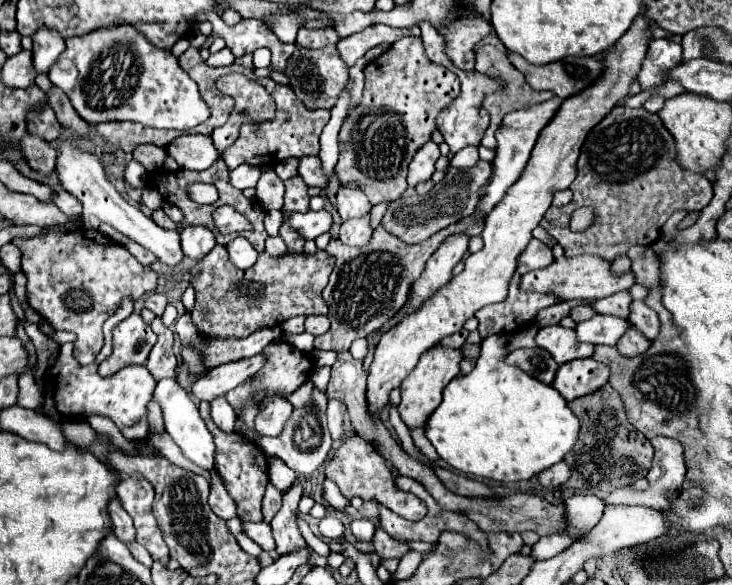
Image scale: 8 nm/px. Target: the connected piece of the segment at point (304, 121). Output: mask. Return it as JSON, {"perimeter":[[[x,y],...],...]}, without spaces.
{"perimeter":[[[256,78],[256,82],[260,82],[268,94],[276,100],[276,120],[274,122],[264,122],[260,124],[260,130],[258,132],[252,132],[252,126],[250,124],[242,124],[240,128],[240,136],[238,140],[226,148],[222,152],[222,158],[226,160],[226,166],[232,170],[240,164],[250,164],[250,166],[264,166],[268,164],[268,156],[270,156],[270,164],[278,164],[286,158],[300,158],[300,156],[314,156],[320,152],[320,144],[318,144],[318,138],[320,138],[320,132],[322,128],[328,124],[330,120],[330,112],[328,110],[306,110],[306,106],[296,98],[296,94],[292,92],[290,86],[282,86],[282,84],[276,84],[274,80],[270,78]]]}

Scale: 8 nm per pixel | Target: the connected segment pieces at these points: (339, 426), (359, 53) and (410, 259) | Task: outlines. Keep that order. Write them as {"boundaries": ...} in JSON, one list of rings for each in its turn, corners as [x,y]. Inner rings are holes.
{"boundaries":[[[[328,400],[328,428],[334,440],[344,436],[344,412],[346,406],[340,400]]],[[[374,24],[368,26],[366,30],[340,40],[336,46],[338,50],[342,50],[342,60],[346,64],[354,64],[358,58],[362,58],[370,48],[374,48],[376,44],[394,44],[396,40],[404,38],[404,36],[420,36],[420,28],[390,28],[390,26],[382,26],[382,24]]],[[[470,216],[458,224],[450,224],[450,228],[436,232],[422,244],[412,246],[388,234],[382,226],[374,230],[370,244],[362,248],[346,246],[340,240],[330,240],[326,252],[336,258],[336,266],[328,286],[324,288],[324,300],[330,308],[328,318],[332,326],[330,332],[314,338],[314,348],[346,350],[356,338],[366,338],[370,332],[386,324],[386,320],[390,320],[390,316],[394,316],[394,312],[402,308],[412,282],[418,280],[426,266],[426,260],[438,250],[438,244],[442,244],[446,236],[452,236],[454,232],[470,232],[470,236],[478,236],[484,228],[484,224],[474,224],[474,228],[466,228],[466,224],[470,224]]]]}

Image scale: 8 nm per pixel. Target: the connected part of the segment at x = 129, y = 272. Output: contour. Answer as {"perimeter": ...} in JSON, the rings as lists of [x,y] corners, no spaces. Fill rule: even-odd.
{"perimeter":[[[76,228],[76,230],[72,230],[72,232],[42,232],[42,234],[38,234],[38,236],[34,236],[34,238],[18,236],[18,238],[14,238],[12,242],[22,250],[22,272],[24,272],[26,278],[28,278],[28,286],[26,286],[26,290],[28,290],[28,304],[30,304],[44,320],[48,320],[48,322],[54,326],[54,330],[66,330],[66,332],[74,332],[74,334],[78,336],[76,342],[74,342],[74,358],[76,358],[80,364],[90,364],[90,362],[98,356],[98,352],[100,352],[100,348],[102,348],[102,324],[118,310],[118,304],[122,304],[124,298],[132,298],[132,300],[136,302],[136,300],[144,298],[146,294],[154,292],[156,286],[158,286],[158,274],[156,274],[150,266],[142,266],[124,246],[116,244],[114,240],[110,240],[110,238],[104,236],[100,230]]]}

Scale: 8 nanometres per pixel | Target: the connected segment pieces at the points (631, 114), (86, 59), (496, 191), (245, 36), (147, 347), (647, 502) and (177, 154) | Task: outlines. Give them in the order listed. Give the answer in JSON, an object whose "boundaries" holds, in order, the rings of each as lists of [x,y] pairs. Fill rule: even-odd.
{"boundaries":[[[[616,106],[600,124],[596,124],[590,130],[590,134],[582,146],[582,152],[578,158],[578,174],[576,174],[576,180],[570,184],[570,190],[574,192],[574,200],[562,208],[550,206],[548,212],[544,214],[544,220],[540,222],[540,226],[558,240],[558,244],[564,248],[566,256],[598,254],[606,260],[614,260],[618,252],[628,252],[628,248],[614,250],[610,246],[616,246],[616,244],[650,246],[650,244],[654,244],[660,236],[660,228],[672,216],[672,212],[676,212],[678,208],[700,212],[712,200],[712,184],[700,174],[682,170],[674,162],[674,158],[676,158],[674,140],[672,140],[670,132],[666,128],[662,128],[658,114],[650,114],[644,108],[634,110],[634,108]],[[580,206],[594,206],[598,218],[596,218],[596,224],[592,228],[588,228],[586,232],[574,234],[568,228],[568,222],[570,222],[570,214]]],[[[130,24],[68,38],[66,50],[50,68],[48,78],[70,96],[74,110],[88,124],[130,120],[148,128],[192,130],[210,116],[198,84],[180,68],[178,58],[170,50],[150,44]]],[[[554,96],[548,102],[542,102],[538,106],[530,106],[526,110],[516,110],[516,112],[510,112],[510,114],[504,116],[500,128],[496,130],[498,150],[496,150],[496,158],[494,158],[494,176],[492,176],[492,182],[488,184],[488,192],[482,198],[482,204],[478,206],[478,216],[480,218],[486,218],[488,212],[502,200],[502,196],[506,194],[506,190],[520,178],[520,174],[526,168],[526,162],[530,158],[530,152],[532,152],[532,148],[536,144],[538,134],[548,124],[548,120],[554,118],[554,114],[558,112],[560,104],[562,104],[562,98]]],[[[204,12],[196,16],[196,22],[212,22],[213,31],[201,48],[209,48],[216,36],[224,38],[234,56],[244,56],[246,52],[254,52],[258,48],[268,48],[272,52],[272,68],[276,72],[284,72],[286,60],[298,50],[298,44],[282,44],[272,32],[266,32],[266,24],[262,20],[242,20],[236,26],[226,26],[216,12]]],[[[132,312],[114,328],[114,352],[98,366],[98,374],[106,378],[122,370],[124,366],[144,364],[154,344],[156,334],[152,332],[152,328],[140,318],[140,314]]],[[[652,438],[650,440],[654,446],[654,460],[652,460],[652,468],[648,470],[646,478],[648,478],[648,490],[644,492],[634,492],[634,490],[614,490],[612,494],[608,494],[606,498],[602,498],[604,506],[610,504],[622,504],[622,506],[650,506],[656,510],[670,510],[672,502],[670,496],[680,492],[684,488],[684,474],[686,474],[686,466],[684,466],[684,454],[682,454],[682,444],[678,444],[678,440],[672,438]]],[[[186,134],[176,138],[174,142],[168,144],[168,154],[178,162],[180,168],[188,168],[188,170],[203,171],[219,157],[212,138],[208,136],[194,136],[194,134]]]]}

